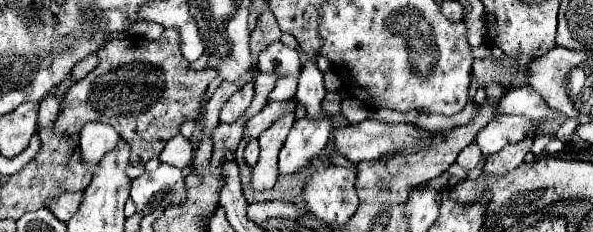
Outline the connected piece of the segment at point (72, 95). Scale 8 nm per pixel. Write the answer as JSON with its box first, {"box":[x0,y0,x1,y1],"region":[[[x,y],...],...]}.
{"box":[53,29,217,165],"region":[[[165,29],[163,35],[155,41],[149,39],[133,39],[131,35],[115,37],[107,41],[97,51],[99,65],[83,79],[73,83],[67,93],[63,95],[61,101],[61,113],[57,121],[53,123],[57,135],[79,135],[83,125],[87,121],[103,121],[117,129],[121,137],[131,145],[131,155],[129,163],[131,165],[145,165],[151,157],[157,157],[165,143],[179,133],[179,127],[187,119],[197,119],[199,117],[199,105],[203,99],[203,93],[207,85],[217,77],[215,69],[203,69],[203,71],[193,71],[189,61],[179,51],[179,41],[177,41],[177,31],[175,29]]]}

